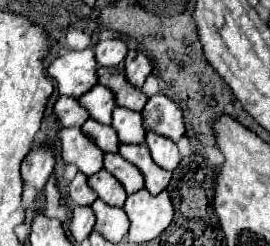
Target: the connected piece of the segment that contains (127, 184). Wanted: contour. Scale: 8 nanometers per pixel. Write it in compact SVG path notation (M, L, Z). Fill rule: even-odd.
M105 154L103 162L105 162L103 168L107 172L111 172L123 184L127 194L135 194L137 190L141 190L145 186L143 174L131 162L127 162L121 154Z

